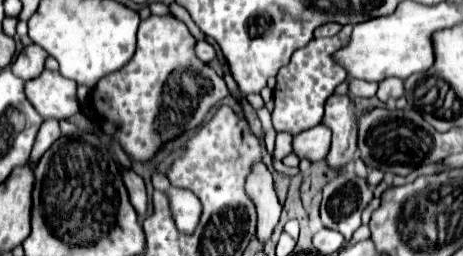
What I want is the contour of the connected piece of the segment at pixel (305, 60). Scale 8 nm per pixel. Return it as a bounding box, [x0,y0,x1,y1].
[272,24,352,134]

